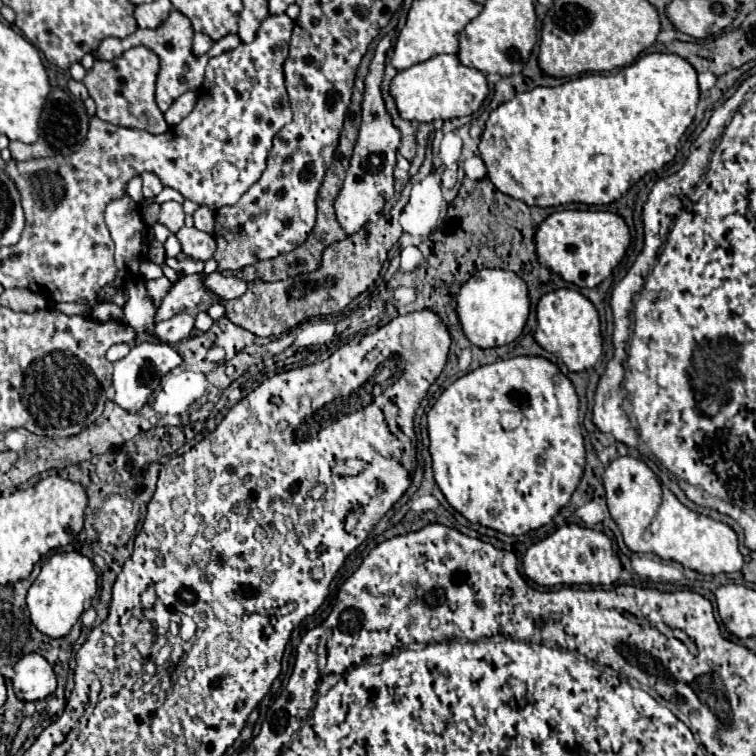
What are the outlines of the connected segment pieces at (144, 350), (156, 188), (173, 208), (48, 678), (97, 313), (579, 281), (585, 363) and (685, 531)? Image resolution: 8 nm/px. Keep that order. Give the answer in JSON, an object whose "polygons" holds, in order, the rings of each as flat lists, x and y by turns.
{"polygons":[[[162,341,136,343,124,359,114,363,114,377,112,377,112,385,116,391,114,401,126,411,142,409,142,405,148,401,148,395,158,387,160,377,166,375,170,369,178,367,180,363,182,363,182,357,168,343,162,343]],[[142,173,142,183,144,183,144,195,148,197,148,199,154,199,164,187,162,187,162,183,160,183,160,179,156,177,156,175,152,175,152,173]],[[168,201,168,203,162,203,160,205,160,219,158,223,166,225,170,229,170,233,178,233,180,227,184,225,184,211,182,211,182,205,176,203,176,201]],[[30,653,14,665,12,685,20,701,38,701,54,693,56,677,50,663,42,655]],[[100,303,94,311,92,311,94,319,98,321,110,321,110,319,122,319,122,309,112,305,112,303]],[[556,211,534,233,538,263,580,289,600,285,624,257,630,233,624,219,610,211]],[[558,289,540,297,536,307,534,341,562,359,568,371,586,371,602,357,600,319,594,305,574,289]],[[634,457,614,459,604,473,604,491,608,511,618,523,630,551,654,553,664,561,676,561,702,575,734,573,742,569,744,559,738,551,736,533,728,525,684,507,658,483,658,477,646,463]]]}

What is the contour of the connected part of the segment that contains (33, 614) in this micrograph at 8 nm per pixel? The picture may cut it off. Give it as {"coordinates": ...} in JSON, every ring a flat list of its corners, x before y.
{"coordinates":[[72,551,72,553,54,553,44,565,32,587,26,595,26,605,30,611,30,619,38,631,48,637,66,637,72,625,84,613,84,605,96,595,96,571,88,557]]}

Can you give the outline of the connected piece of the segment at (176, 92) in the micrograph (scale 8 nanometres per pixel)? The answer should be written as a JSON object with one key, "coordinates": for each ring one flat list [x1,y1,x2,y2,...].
{"coordinates":[[172,9,170,15,158,27,154,27,154,29,140,29,138,27,134,31,134,35,128,35,126,39,114,39,114,37,104,39,100,43,100,47,96,49,94,55,98,59,114,59,114,57,122,55,122,51,126,51,126,43,146,43,158,55,158,59,160,59,160,73,158,73,158,81,156,81,156,103,158,103,160,111,166,113,168,107,182,93,186,93,190,89,198,89,202,85,204,67,206,67,206,63,208,63,210,57,216,57,220,53,230,51,230,49,234,49,234,47,240,45,240,37,238,35,226,35,226,37,222,37,220,41,216,41,212,45,210,53,206,53,206,55,194,55,192,53,192,35,194,35,194,31,192,31,190,21,178,9]]}

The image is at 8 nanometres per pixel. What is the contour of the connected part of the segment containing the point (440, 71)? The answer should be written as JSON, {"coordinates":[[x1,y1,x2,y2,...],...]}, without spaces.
{"coordinates":[[436,55,424,63,416,63,410,69,400,71,390,83,390,95,394,97,402,119,432,123,436,119,446,121,478,111,488,95,488,83,480,71,460,65,456,55]]}

